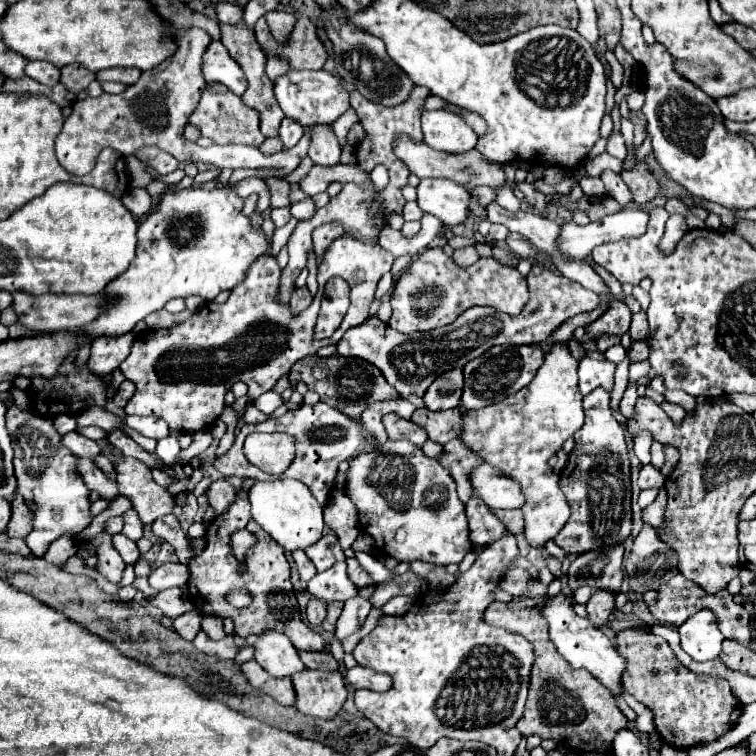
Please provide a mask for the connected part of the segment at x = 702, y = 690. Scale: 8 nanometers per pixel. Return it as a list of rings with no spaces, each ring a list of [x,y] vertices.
[[[621,630],[615,634],[617,652],[627,660],[621,682],[629,694],[653,712],[655,730],[661,740],[675,748],[691,748],[721,740],[741,718],[743,706],[723,678],[703,678],[679,664],[665,646],[657,648],[659,638],[641,630]]]

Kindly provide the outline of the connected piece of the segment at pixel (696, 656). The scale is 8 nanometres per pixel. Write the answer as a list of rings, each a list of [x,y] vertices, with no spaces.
[[[699,610],[687,622],[679,626],[681,634],[681,648],[695,660],[707,662],[721,654],[723,634],[717,628],[717,618],[711,610]]]

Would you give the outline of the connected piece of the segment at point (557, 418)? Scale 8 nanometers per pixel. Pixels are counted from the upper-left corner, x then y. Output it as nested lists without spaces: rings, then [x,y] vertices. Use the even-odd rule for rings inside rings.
[[[555,344],[551,352],[545,356],[545,366],[537,370],[535,378],[519,392],[509,394],[503,402],[479,408],[479,410],[465,410],[463,412],[463,428],[459,438],[467,448],[471,448],[483,462],[497,466],[503,476],[513,478],[525,496],[523,504],[523,516],[525,516],[525,538],[531,546],[543,546],[543,542],[555,538],[555,534],[565,526],[569,518],[569,506],[565,500],[565,494],[559,486],[559,474],[549,466],[549,458],[557,454],[557,450],[563,446],[567,438],[571,438],[581,426],[583,426],[583,406],[581,406],[581,394],[577,388],[577,360],[569,354],[567,346]]]

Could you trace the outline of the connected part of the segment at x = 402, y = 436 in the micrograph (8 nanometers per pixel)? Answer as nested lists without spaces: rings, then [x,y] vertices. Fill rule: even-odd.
[[[397,414],[383,416],[383,426],[385,426],[387,434],[389,434],[389,440],[409,440],[415,446],[423,446],[423,442],[427,440],[425,430],[421,430],[411,420],[399,418]]]

